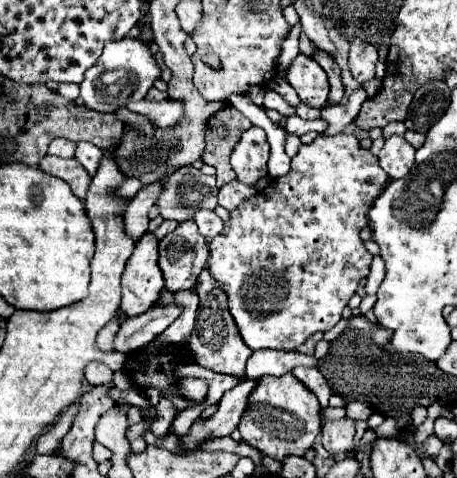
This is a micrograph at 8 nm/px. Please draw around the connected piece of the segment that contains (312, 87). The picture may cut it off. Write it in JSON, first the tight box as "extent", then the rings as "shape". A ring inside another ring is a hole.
{"extent":[286,53,328,107],"shape":[[[300,53],[288,71],[286,81],[296,89],[298,97],[310,107],[324,107],[328,99],[328,77],[324,69],[312,59]]]}

